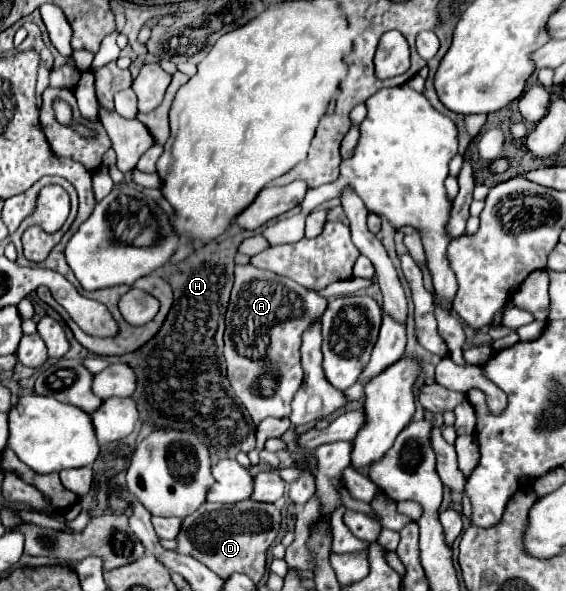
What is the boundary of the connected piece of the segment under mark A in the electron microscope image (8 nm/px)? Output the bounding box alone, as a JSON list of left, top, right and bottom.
[224,264,328,424]

